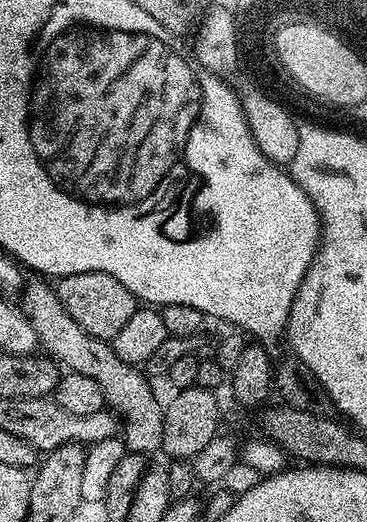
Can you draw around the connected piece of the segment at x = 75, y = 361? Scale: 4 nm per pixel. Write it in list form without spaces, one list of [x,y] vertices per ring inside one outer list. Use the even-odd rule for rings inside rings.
[[[29,281],[23,287],[22,309],[34,328],[43,353],[59,363],[65,371],[73,370],[84,376],[90,376],[90,380],[96,381],[102,388],[105,403],[122,419],[122,441],[125,447],[133,454],[155,455],[157,453],[155,450],[159,451],[164,445],[164,412],[162,402],[156,399],[156,394],[152,391],[153,383],[148,375],[141,367],[126,364],[126,360],[118,360],[118,356],[105,339],[90,336],[90,332],[86,332],[80,325],[74,324],[74,320],[70,320],[70,312],[66,312],[66,308],[62,308],[55,289],[44,283],[47,281],[36,281],[40,282]]]

